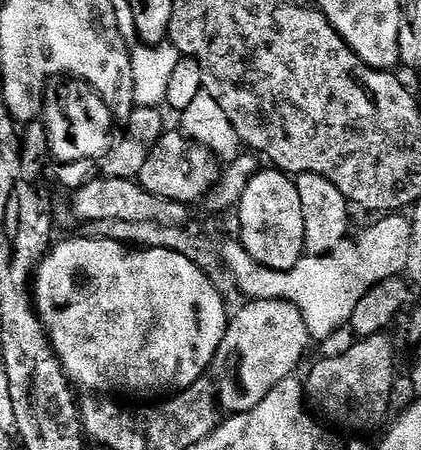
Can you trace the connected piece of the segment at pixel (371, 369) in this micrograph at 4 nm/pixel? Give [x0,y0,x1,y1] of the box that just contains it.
[305,334,396,432]

